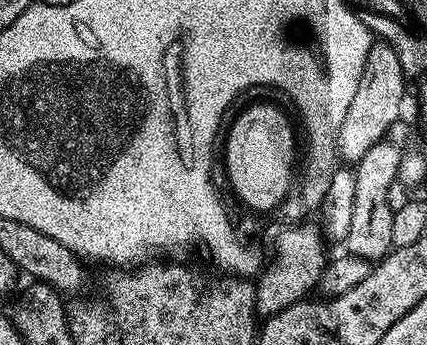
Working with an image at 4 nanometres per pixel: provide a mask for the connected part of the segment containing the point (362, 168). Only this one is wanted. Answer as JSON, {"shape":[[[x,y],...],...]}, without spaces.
{"shape":[[[383,141],[372,145],[364,157],[353,168],[356,177],[356,201],[352,208],[352,226],[348,229],[348,237],[344,244],[349,254],[377,261],[390,254],[394,247],[392,241],[392,217],[394,210],[388,205],[388,189],[392,181],[398,178],[398,169],[403,148],[398,148],[394,141]]]}

